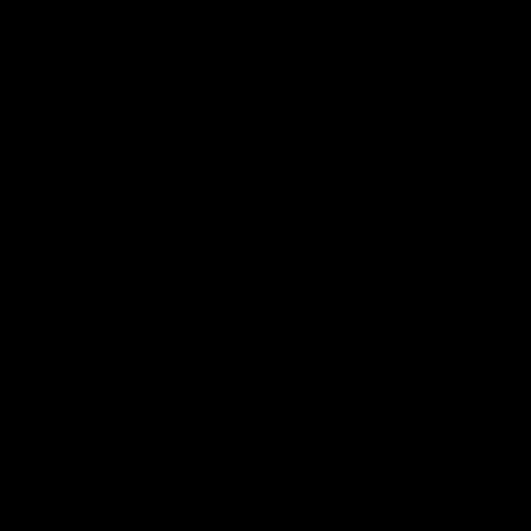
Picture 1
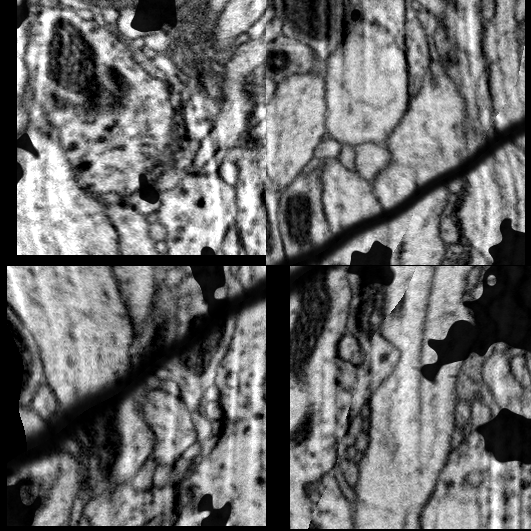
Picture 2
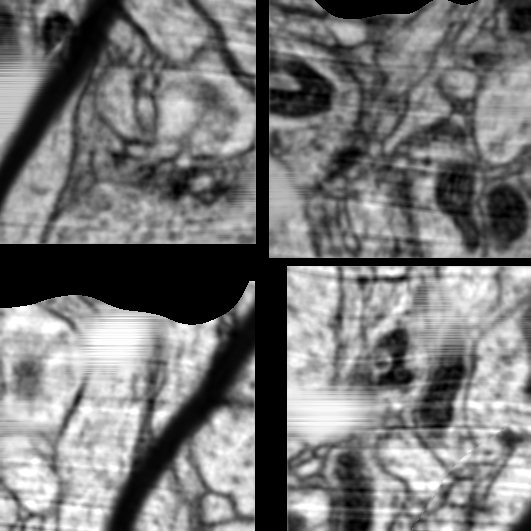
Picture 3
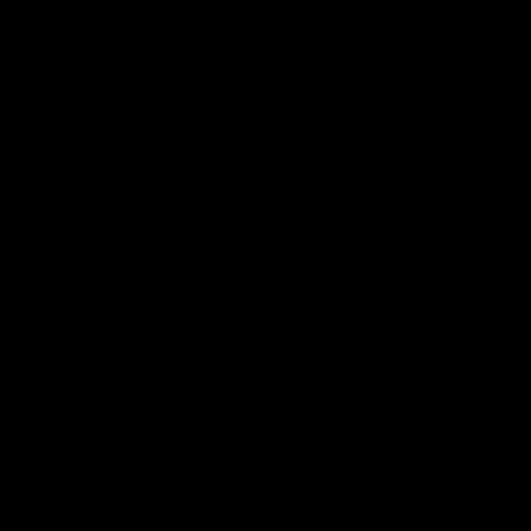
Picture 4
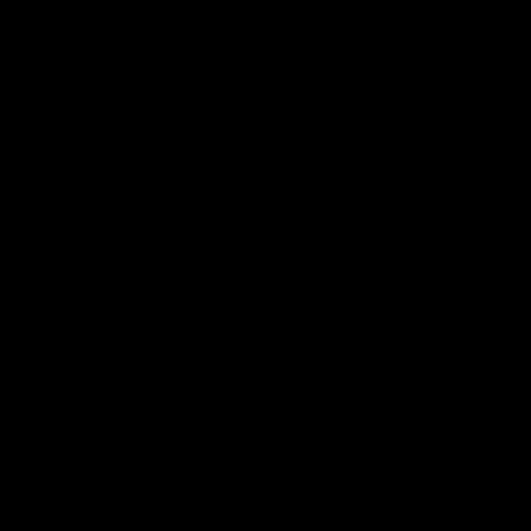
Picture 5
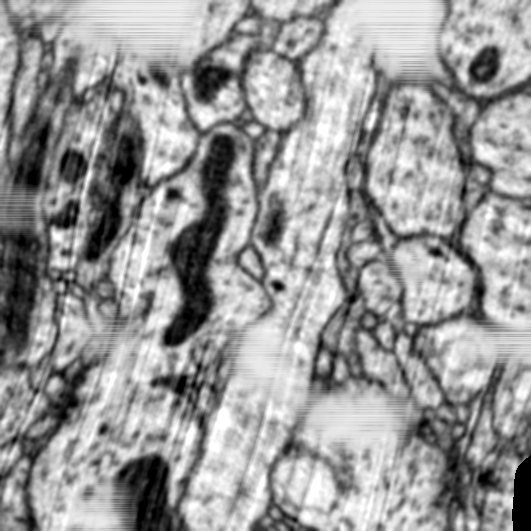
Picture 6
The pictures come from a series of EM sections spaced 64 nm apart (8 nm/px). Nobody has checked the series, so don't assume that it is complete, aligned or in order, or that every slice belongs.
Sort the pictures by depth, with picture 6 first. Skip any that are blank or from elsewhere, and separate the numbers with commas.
6, 2, 3

